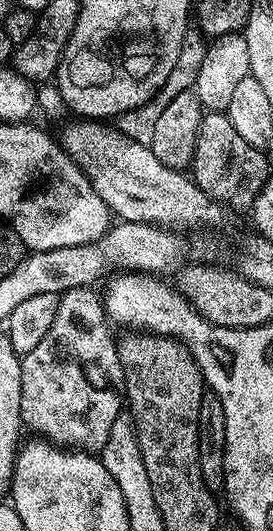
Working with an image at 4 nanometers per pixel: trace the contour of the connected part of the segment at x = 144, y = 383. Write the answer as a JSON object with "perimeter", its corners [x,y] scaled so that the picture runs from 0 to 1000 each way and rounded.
{"perimeter":[[[462,633],[432,644],[432,669],[454,701],[454,750],[491,798],[725,798],[747,740],[740,702],[718,678],[663,644],[590,633]]]}

